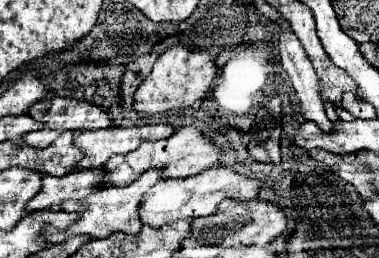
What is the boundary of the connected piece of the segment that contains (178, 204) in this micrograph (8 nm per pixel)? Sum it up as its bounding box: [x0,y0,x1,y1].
[141,166,261,226]

